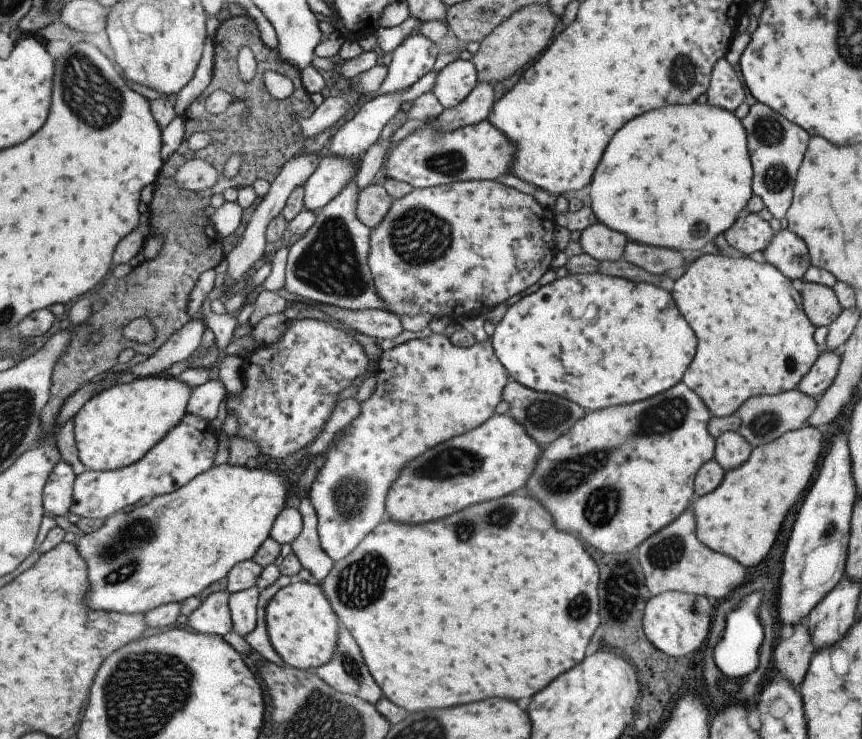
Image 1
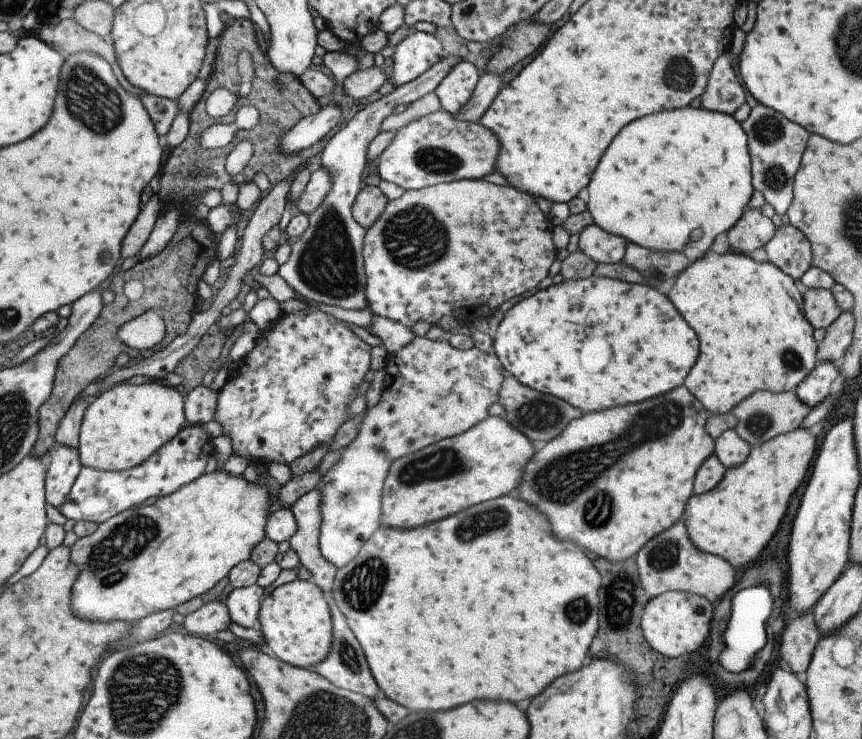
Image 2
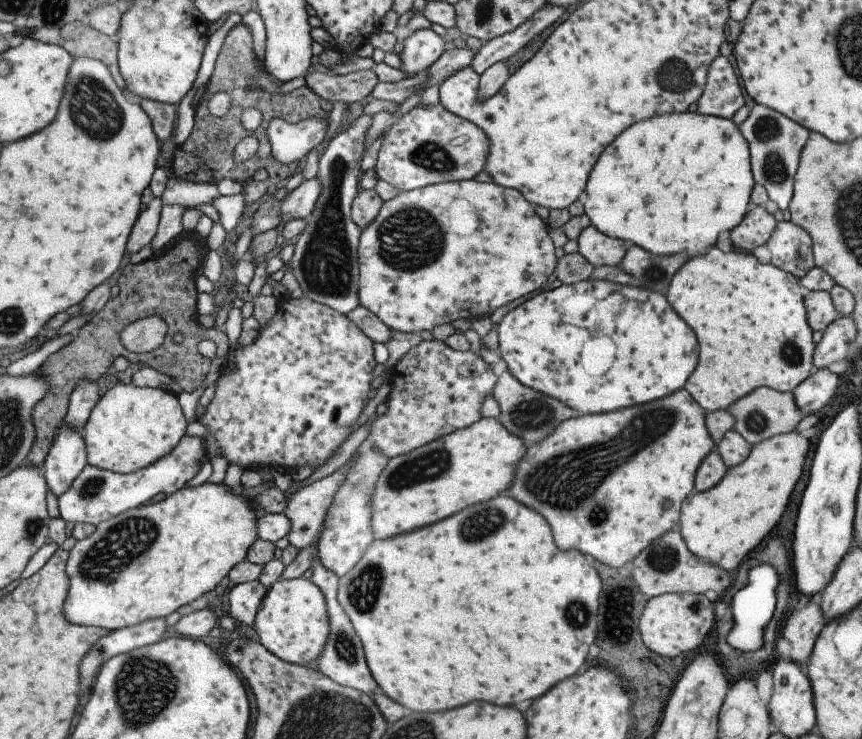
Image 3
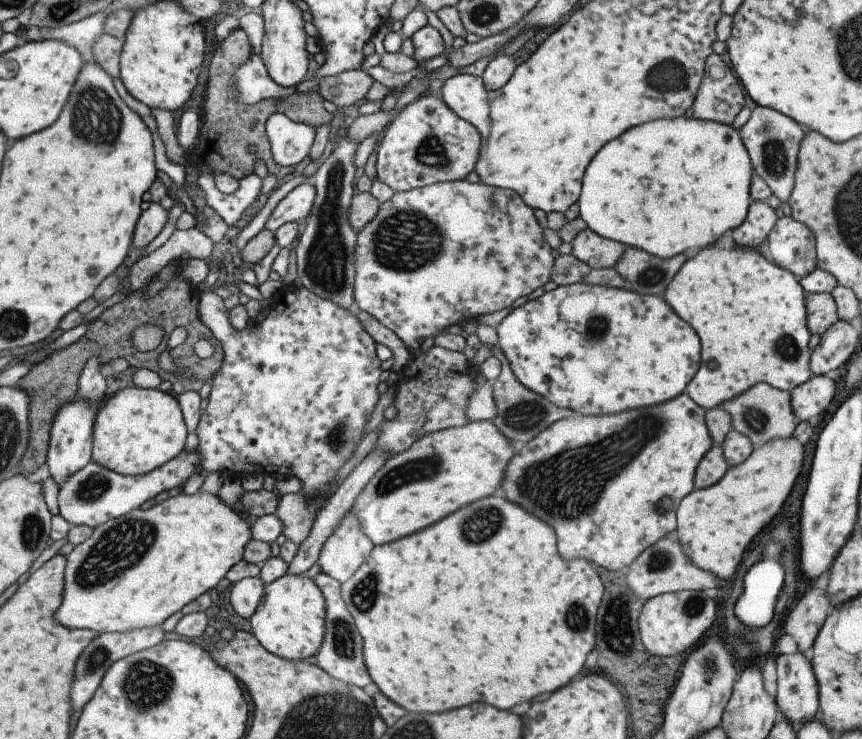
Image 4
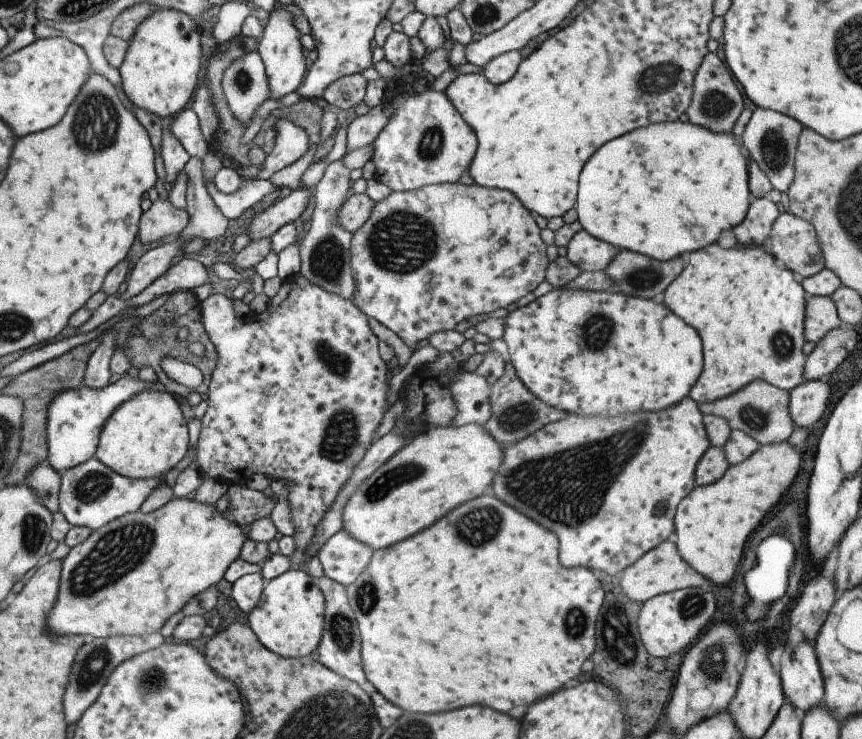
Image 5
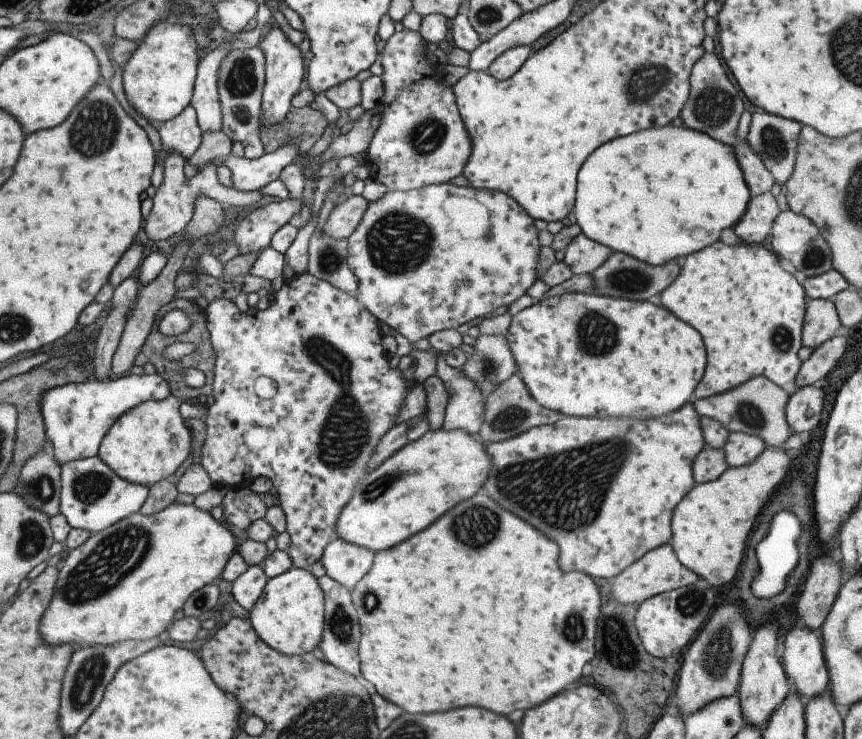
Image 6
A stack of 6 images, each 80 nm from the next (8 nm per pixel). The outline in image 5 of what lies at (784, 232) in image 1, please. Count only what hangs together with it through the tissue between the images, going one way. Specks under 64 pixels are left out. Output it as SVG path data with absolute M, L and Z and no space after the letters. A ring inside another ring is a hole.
M782 213L773 221L769 237L771 256L802 278L824 268L815 229L806 220Z

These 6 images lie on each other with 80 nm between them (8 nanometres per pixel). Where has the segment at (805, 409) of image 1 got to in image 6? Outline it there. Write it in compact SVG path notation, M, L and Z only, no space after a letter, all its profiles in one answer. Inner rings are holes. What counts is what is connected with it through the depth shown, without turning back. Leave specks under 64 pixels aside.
M757 375L731 390L704 399L692 399L691 403L699 417L706 416L717 420L729 433L744 432L758 436L766 447L779 449L791 434L784 417L788 395L788 389Z

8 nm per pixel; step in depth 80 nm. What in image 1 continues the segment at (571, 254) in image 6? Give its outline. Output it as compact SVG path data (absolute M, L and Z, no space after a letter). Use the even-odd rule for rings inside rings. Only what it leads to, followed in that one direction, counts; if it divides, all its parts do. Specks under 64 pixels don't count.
M599 222L584 228L578 239L583 253L599 262L616 261L621 258L628 241L622 232L607 228Z

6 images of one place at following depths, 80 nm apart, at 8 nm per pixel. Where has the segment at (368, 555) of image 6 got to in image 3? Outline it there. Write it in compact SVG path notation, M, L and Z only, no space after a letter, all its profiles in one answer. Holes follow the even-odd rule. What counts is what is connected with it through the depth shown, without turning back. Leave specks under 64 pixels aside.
M435 339L420 341L399 357L390 371L390 391L385 403L385 412L369 424L366 438L357 446L348 464L344 479L334 492L331 504L327 507L322 528L318 534L316 555L320 563L338 577L342 577L354 566L374 539L371 528L372 491L379 473L390 458L404 455L425 443L458 431L481 418L480 406L492 394L498 372L492 369L480 356L470 349L456 351Z

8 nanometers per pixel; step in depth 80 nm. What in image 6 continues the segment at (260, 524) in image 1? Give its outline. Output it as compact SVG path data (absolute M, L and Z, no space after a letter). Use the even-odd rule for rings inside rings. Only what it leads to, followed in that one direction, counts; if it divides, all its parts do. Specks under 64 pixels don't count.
M173 502L158 513L150 515L141 514L139 511L134 512L121 520L115 521L103 530L90 533L87 542L68 552L65 560L61 561L58 566L59 571L54 591L50 603L46 606L40 618L38 631L47 644L55 646L55 644L73 643L78 648L87 645L110 645L126 641L127 639L138 641L155 638L158 634L167 630L172 622L171 620L173 620L173 616L175 616L175 612L182 609L183 603L189 595L213 582L221 574L221 571L225 568L225 563L235 551L235 538L233 534L218 520L215 520L209 511L198 509L193 503L176 504Z

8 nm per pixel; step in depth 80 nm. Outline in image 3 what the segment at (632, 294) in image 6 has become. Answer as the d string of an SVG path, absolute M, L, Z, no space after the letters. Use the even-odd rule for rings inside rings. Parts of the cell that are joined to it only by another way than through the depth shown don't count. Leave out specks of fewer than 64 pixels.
M630 244L618 266L632 276L635 286L665 294L672 276L687 260L685 252L659 256Z

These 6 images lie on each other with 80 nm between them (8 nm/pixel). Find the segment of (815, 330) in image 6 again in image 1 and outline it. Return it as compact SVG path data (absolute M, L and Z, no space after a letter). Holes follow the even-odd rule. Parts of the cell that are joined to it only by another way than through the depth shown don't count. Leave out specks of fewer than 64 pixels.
M802 280L800 295L801 308L814 327L828 326L841 312L832 287Z

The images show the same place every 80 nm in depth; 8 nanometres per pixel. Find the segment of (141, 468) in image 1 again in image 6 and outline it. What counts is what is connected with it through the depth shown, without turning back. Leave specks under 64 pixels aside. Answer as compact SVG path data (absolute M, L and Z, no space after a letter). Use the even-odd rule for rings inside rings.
M97 455L71 460L60 466L59 513L65 517L71 529L96 533L137 512L145 502L148 488L121 480Z

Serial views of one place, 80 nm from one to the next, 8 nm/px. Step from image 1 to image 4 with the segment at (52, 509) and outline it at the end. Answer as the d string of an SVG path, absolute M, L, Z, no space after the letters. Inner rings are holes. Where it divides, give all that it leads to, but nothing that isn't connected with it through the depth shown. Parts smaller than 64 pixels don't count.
M104 395L99 403L88 403L76 399L68 401L56 412L50 423L45 466L48 470L48 476L57 488L61 487L74 472L91 461L92 420L95 418L95 413L100 404L106 401L107 397L107 395Z

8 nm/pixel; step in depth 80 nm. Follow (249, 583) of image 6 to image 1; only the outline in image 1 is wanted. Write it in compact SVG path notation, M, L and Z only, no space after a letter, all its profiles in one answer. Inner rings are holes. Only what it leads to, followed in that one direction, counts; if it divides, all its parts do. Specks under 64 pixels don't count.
M251 588L230 593L228 596L228 611L232 632L244 637L249 634L256 625L256 604L260 590Z

